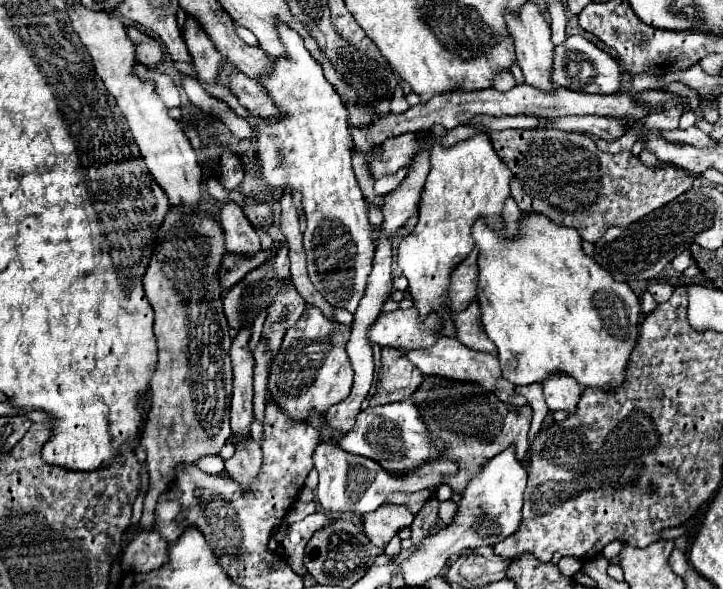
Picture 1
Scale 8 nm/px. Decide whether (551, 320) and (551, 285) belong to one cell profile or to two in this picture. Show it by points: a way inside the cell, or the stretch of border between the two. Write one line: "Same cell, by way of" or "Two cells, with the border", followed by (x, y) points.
Same cell, by way of (551, 303)

